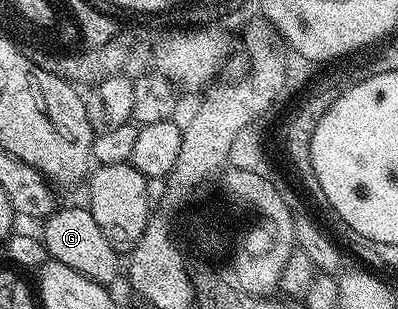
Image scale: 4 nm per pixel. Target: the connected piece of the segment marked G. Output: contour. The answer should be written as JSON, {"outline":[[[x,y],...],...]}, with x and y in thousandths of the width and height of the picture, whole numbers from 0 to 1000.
{"outline":[[[219,670],[201,676],[143,673],[138,686],[108,706],[111,754],[106,751],[108,793],[118,828],[128,841],[156,851],[186,877],[196,877],[209,896],[241,909],[264,929],[279,926],[289,903],[291,880],[304,880],[307,858],[299,858],[296,822],[286,796],[256,761],[256,735],[236,722],[236,696]]]}

